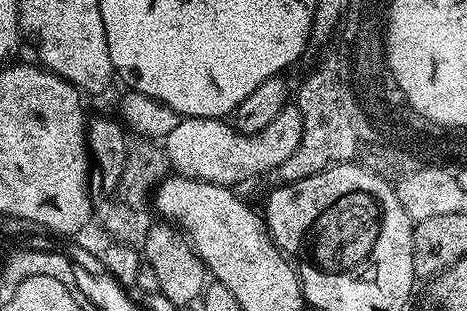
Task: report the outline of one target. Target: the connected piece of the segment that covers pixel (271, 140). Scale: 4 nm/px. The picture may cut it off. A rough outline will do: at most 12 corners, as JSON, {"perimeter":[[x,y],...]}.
{"perimeter":[[289,105],[256,135],[223,119],[180,118],[165,138],[186,179],[238,188],[301,145]]}

